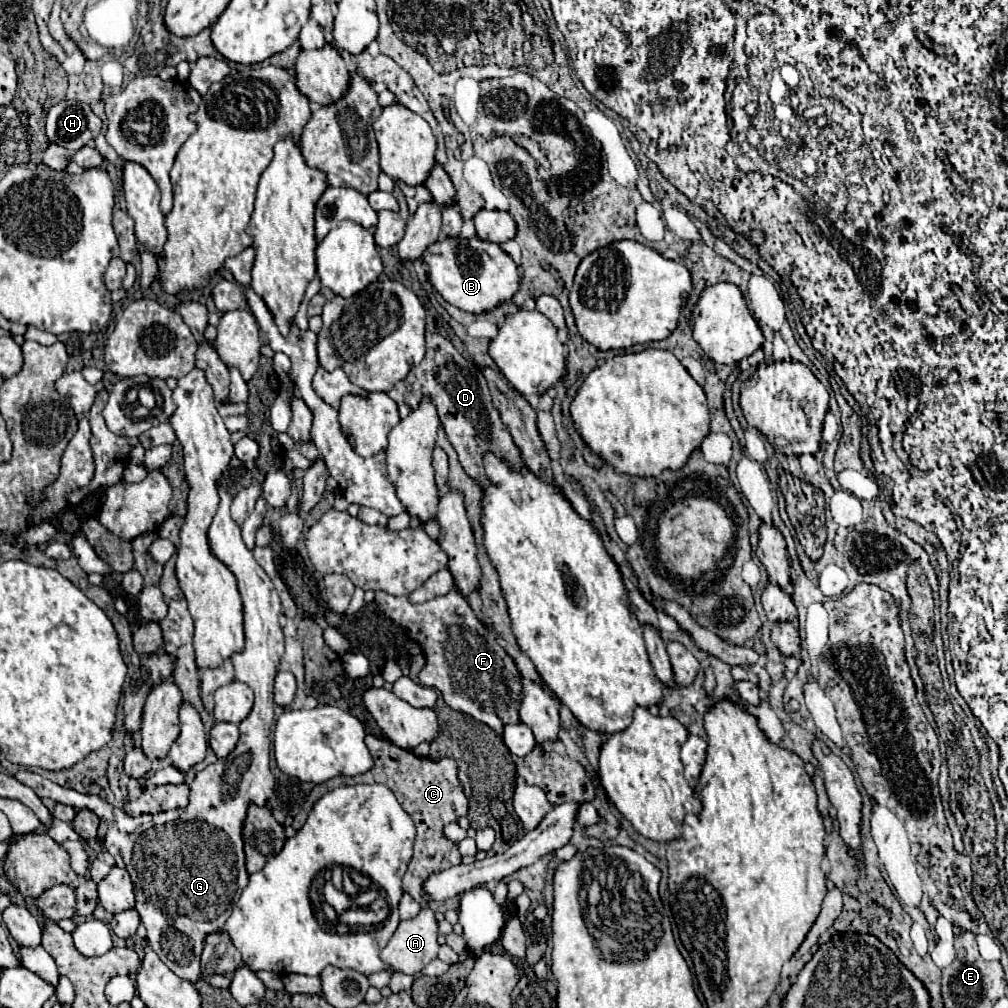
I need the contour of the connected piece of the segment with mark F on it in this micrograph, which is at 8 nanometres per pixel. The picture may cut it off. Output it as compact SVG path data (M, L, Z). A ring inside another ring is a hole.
M377 591L375 603L389 619L393 619L393 623L407 631L413 643L421 647L427 659L419 673L421 685L439 689L451 709L487 723L499 735L505 725L519 723L523 677L515 661L487 633L485 625L477 619L459 591L449 591L447 595L419 605L409 603L407 597L393 597L385 591Z

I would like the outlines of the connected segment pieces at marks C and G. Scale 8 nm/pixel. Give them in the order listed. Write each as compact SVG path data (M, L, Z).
M367 735L365 741L367 741L367 747L371 749L371 755L375 757L375 767L363 775L357 775L357 777L335 777L335 779L329 779L321 785L315 785L311 795L303 803L303 809L295 815L293 829L299 829L303 825L313 803L323 793L327 793L335 787L357 785L357 783L383 783L383 785L387 785L395 793L399 805L409 813L409 817L413 819L413 823L417 827L415 853L413 853L413 859L409 861L407 873L403 877L403 891L407 891L421 907L425 907L429 903L427 895L423 893L425 879L433 873L439 873L443 869L449 869L449 867L461 863L461 855L457 851L457 845L443 835L445 825L467 815L467 797L463 795L463 789L461 789L459 779L457 779L457 763L455 763L455 759L449 759L449 757L443 757L443 759L419 757L419 755L411 753L409 749L401 749L395 743L391 743L387 739L379 739L375 735Z
M219 487L219 497L221 497L221 505L217 509L217 515L213 517L211 527L209 527L209 545L211 545L211 551L215 553L215 557L231 569L231 573L237 577L237 583L239 583L239 593L243 597L243 609L245 609L245 647L243 647L243 651L233 653L231 661L235 667L235 679L249 685L255 693L255 705L253 705L251 713L239 723L237 747L225 759L215 761L213 765L207 765L203 771L199 771L195 775L195 779L189 785L191 793L189 793L189 805L185 809L171 809L171 811L163 811L157 815L131 817L125 811L107 805L107 801L103 801L101 797L91 797L91 795L77 793L73 789L65 789L65 787L55 785L53 781L37 775L37 773L21 769L15 775L19 781L29 785L41 799L51 797L51 799L71 805L75 809L87 807L93 813L101 813L101 817L105 817L105 821L107 821L105 847L115 857L117 867L127 869L127 873L133 879L135 909L141 915L141 923L147 927L147 941L149 941L151 949L159 955L159 959L175 975L179 975L181 979L187 979L193 985L201 979L199 977L201 975L199 963L201 963L201 951L203 951L207 935L223 931L223 925L231 915L235 895L243 891L243 887L247 885L247 879L249 879L249 873L245 869L245 851L243 851L243 821L247 815L247 807L251 803L263 807L267 803L267 799L273 795L275 779L269 769L269 733L271 733L271 725L275 719L273 679L277 675L279 659L285 649L283 647L283 631L279 627L279 615L283 613L281 599L279 599L271 579L267 577L267 573L263 573L263 569L253 559L253 551L247 549L247 545L243 543L239 525L229 515L231 495L223 487Z

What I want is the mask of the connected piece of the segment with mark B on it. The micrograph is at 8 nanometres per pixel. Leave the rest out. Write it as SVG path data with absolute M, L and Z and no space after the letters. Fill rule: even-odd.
M447 237L445 241L433 243L421 257L429 267L431 285L443 295L443 299L467 313L487 313L513 299L519 291L519 267L517 263L497 245L479 237L459 239Z

